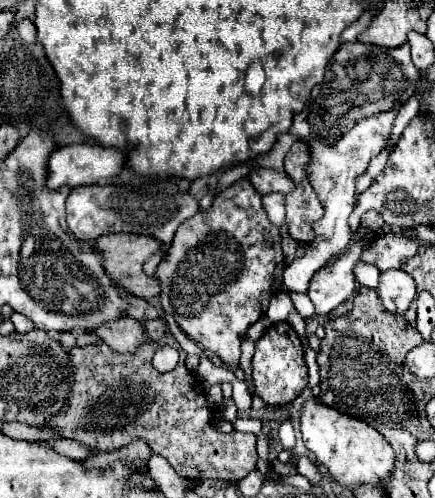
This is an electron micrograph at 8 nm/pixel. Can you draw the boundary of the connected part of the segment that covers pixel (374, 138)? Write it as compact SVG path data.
M347 42L331 58L331 64L325 72L323 82L313 88L309 100L305 102L305 108L293 116L289 134L293 134L295 138L309 144L311 158L309 158L309 168L307 168L307 180L313 186L317 198L321 200L325 214L321 220L311 224L315 238L313 238L313 242L309 242L305 246L305 254L301 258L293 260L291 266L287 266L283 272L283 284L289 290L307 292L313 274L347 250L347 244L351 240L347 218L355 206L355 178L359 174L363 174L369 160L385 148L385 142L389 138L389 132L391 132L391 126L393 126L393 120L395 120L399 108L413 96L413 82L417 82L417 76L419 76L419 70L411 62L409 44L399 46L399 48L381 48L381 46L373 46L373 44Z

